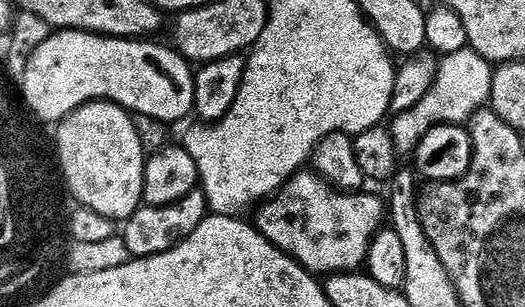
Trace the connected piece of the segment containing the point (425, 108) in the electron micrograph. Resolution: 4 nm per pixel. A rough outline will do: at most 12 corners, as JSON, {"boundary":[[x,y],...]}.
{"boundary":[[445,55],[431,90],[391,117],[401,157],[435,124],[467,125],[492,99],[493,64]]}

